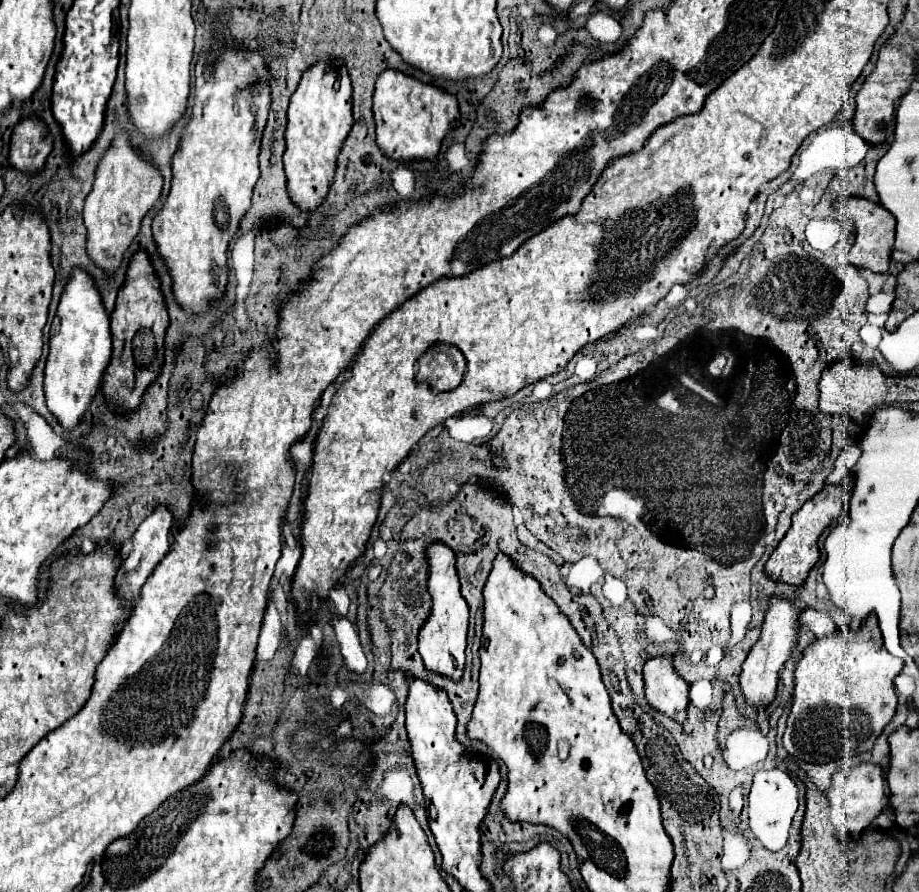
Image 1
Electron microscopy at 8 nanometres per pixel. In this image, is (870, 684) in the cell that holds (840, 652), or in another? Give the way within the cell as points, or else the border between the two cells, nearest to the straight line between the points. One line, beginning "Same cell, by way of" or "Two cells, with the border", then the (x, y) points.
Same cell, by way of (842, 662)

